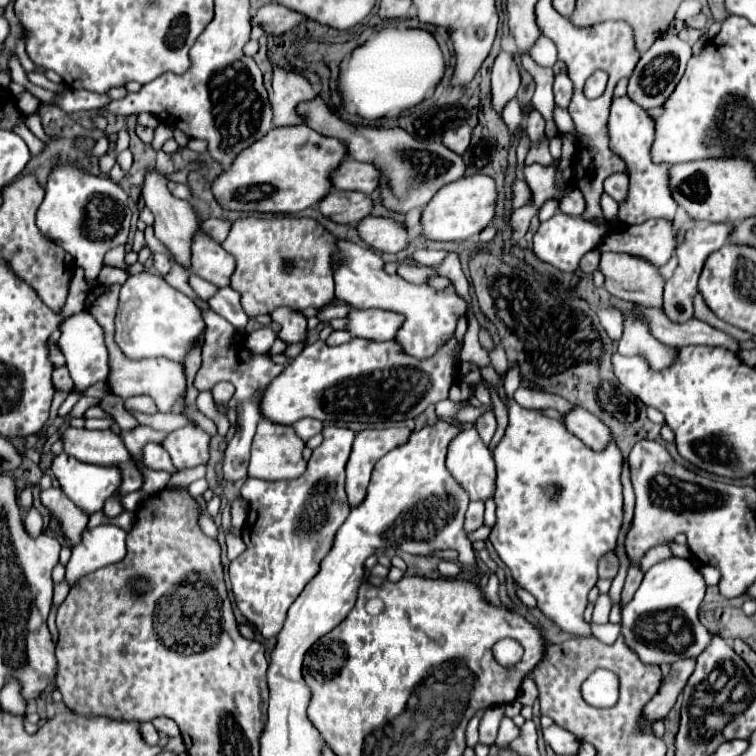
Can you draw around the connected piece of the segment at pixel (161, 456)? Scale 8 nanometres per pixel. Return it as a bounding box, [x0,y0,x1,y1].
[143,443,177,475]

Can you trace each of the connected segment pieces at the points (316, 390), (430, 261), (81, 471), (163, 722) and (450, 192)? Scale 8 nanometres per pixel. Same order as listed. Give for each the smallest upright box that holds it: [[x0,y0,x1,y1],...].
[[261,335,463,425],[411,249,447,265],[51,453,121,515],[153,717,179,737],[423,175,497,241]]

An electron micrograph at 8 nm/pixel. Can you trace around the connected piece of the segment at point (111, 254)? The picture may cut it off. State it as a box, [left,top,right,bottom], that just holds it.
[104,245,129,269]

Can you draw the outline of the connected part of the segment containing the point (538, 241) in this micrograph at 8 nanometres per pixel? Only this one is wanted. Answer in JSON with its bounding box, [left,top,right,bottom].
[533,213,613,273]

